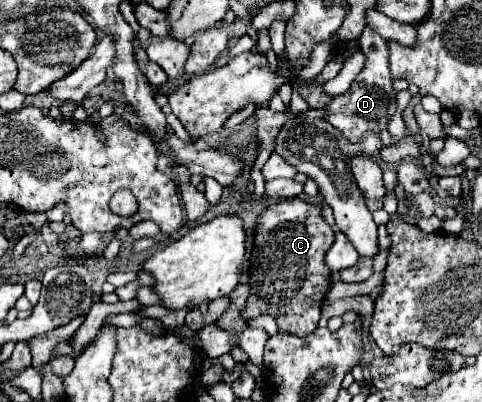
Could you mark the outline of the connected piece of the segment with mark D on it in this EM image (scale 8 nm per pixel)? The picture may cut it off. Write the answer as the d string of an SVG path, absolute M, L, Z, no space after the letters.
M365 27L359 37L359 49L365 53L367 63L363 71L355 77L351 87L343 93L333 97L325 107L325 117L333 127L337 127L351 143L359 143L363 133L373 131L381 133L387 129L389 119L397 111L397 99L393 89L393 77L389 71L389 43L379 37L377 31L371 31L371 27Z

